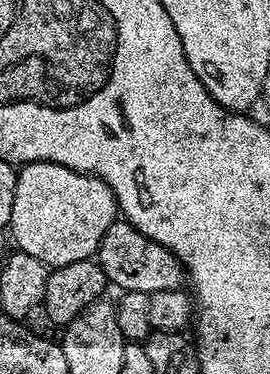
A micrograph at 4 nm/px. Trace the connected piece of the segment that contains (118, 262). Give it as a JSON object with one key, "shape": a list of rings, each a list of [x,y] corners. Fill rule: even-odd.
{"shape":[[[115,221],[103,233],[95,261],[103,269],[106,280],[121,291],[138,291],[150,296],[156,291],[178,290],[187,279],[185,268],[166,247],[124,221]]]}

